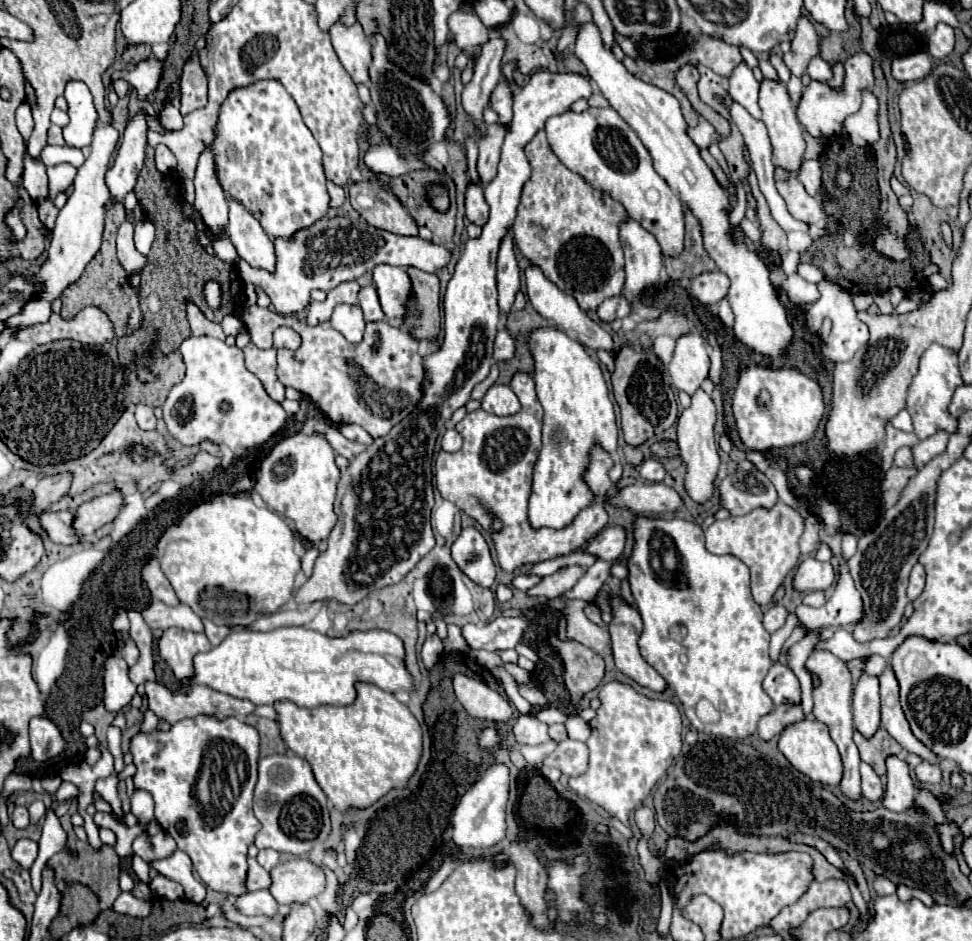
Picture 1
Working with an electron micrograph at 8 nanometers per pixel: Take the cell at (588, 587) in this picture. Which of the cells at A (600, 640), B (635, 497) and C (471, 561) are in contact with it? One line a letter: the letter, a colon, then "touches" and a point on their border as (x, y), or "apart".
A: touches (576, 599)
B: apart
C: apart

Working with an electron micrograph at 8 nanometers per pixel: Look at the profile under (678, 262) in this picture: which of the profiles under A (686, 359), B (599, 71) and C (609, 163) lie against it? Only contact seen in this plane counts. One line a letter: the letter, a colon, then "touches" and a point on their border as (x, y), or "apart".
A: apart
B: touches (702, 235)
C: touches (684, 236)

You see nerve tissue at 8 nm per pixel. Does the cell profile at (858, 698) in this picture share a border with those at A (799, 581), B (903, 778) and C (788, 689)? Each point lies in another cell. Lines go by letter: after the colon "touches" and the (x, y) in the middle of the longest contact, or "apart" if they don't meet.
A: apart
B: apart
C: apart

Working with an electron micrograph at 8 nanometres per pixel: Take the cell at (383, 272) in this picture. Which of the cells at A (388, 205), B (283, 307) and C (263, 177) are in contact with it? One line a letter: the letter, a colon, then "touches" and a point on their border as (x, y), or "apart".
A: apart
B: touches (389, 264)
C: apart

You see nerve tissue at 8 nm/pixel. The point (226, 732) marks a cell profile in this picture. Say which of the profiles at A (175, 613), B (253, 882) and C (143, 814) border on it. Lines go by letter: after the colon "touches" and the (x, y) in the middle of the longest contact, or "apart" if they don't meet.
A: apart
B: touches (246, 873)
C: touches (151, 798)

